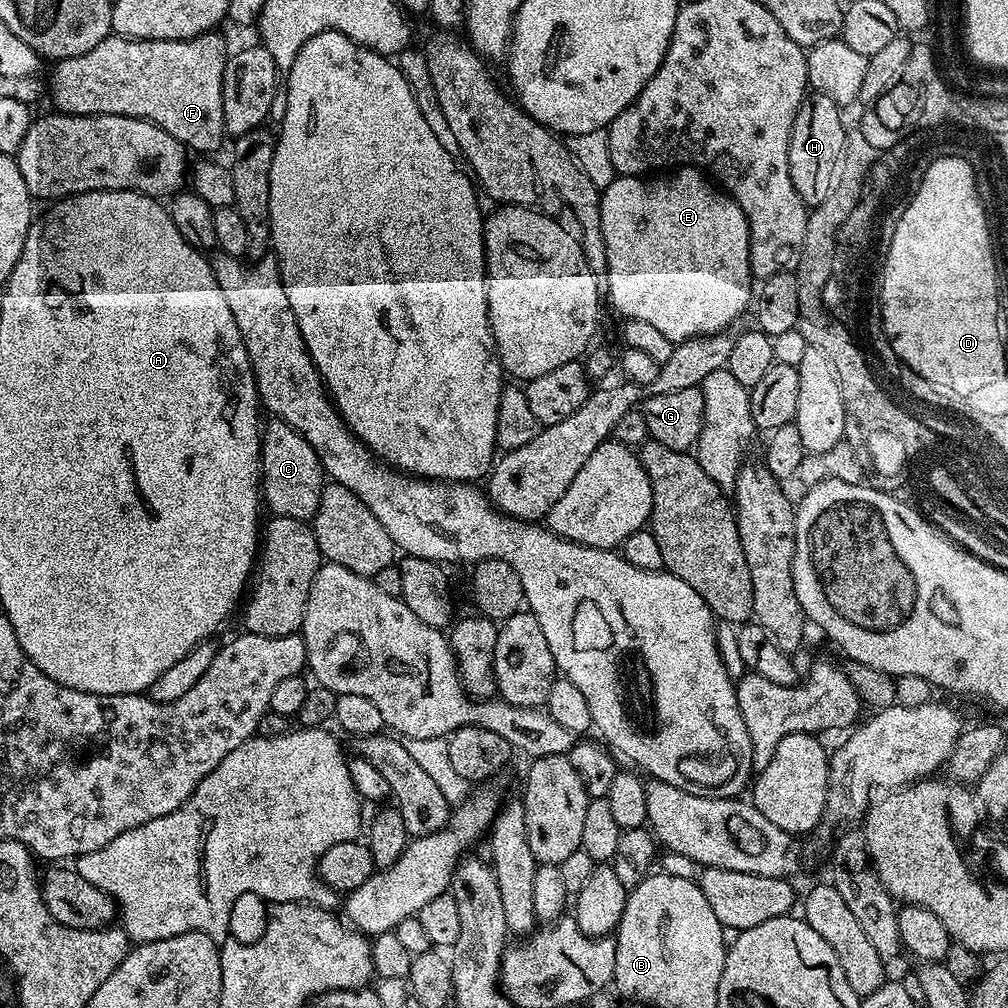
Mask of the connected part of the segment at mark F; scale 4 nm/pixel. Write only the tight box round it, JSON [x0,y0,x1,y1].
[50,30,230,154]

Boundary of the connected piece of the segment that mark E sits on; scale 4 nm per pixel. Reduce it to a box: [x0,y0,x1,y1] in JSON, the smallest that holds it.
[600,166,754,342]

